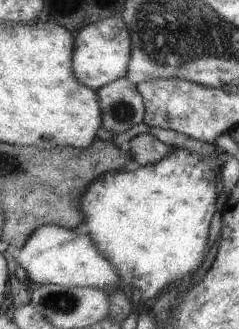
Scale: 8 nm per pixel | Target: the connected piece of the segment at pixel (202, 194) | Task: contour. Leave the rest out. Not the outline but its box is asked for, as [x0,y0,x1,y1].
[77,148,221,299]

